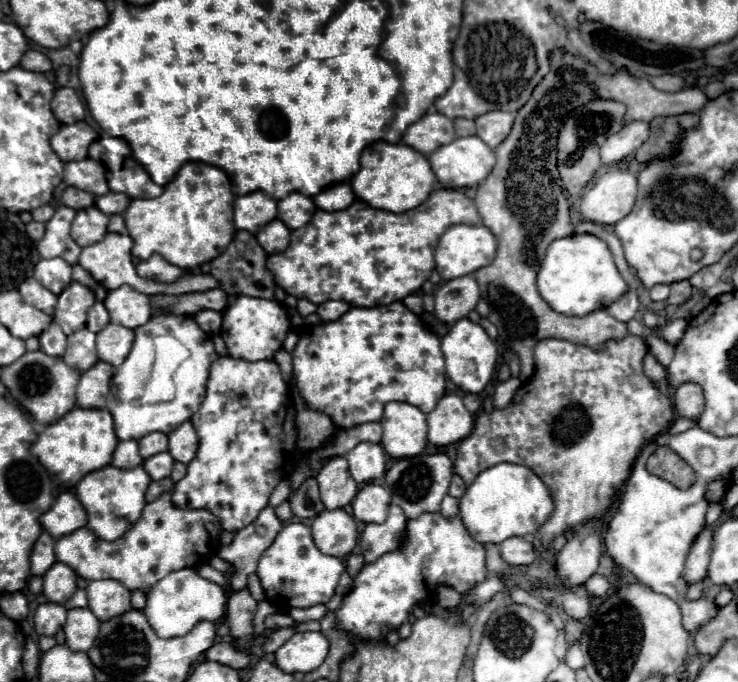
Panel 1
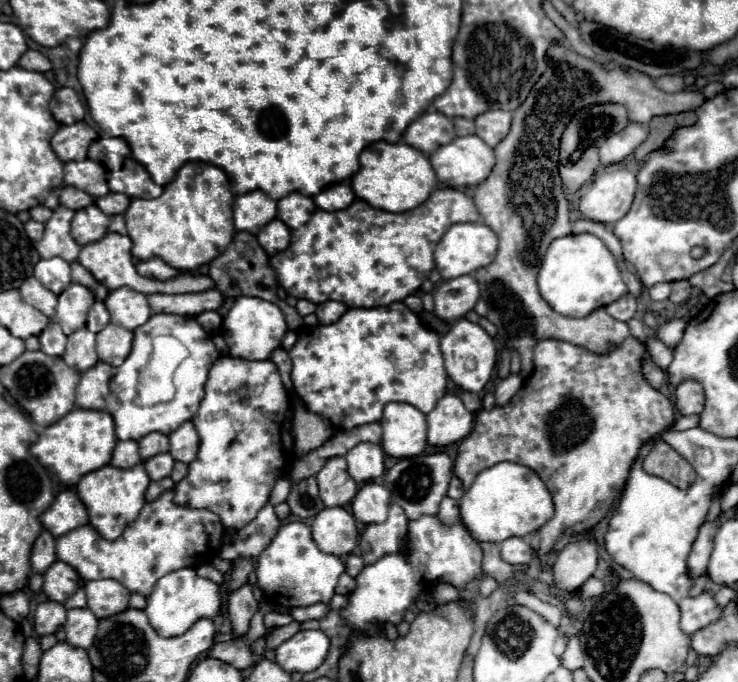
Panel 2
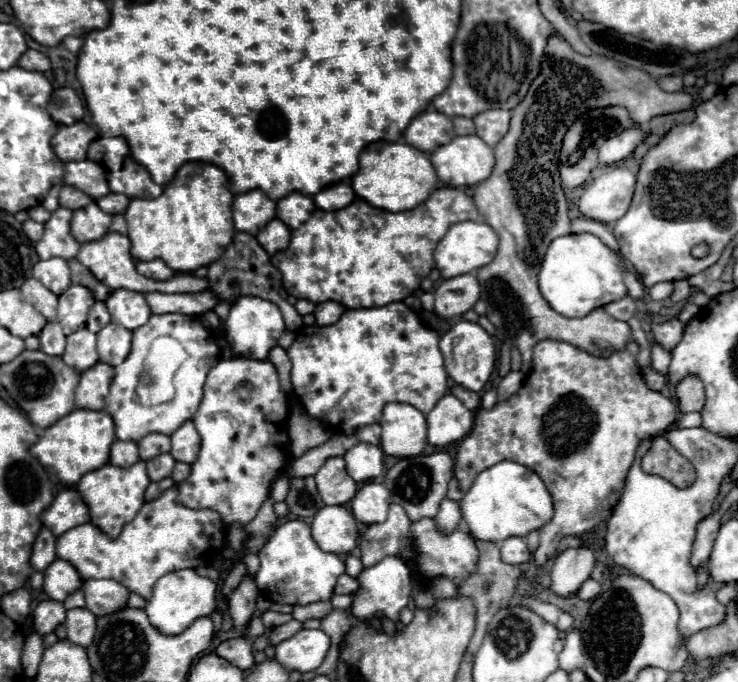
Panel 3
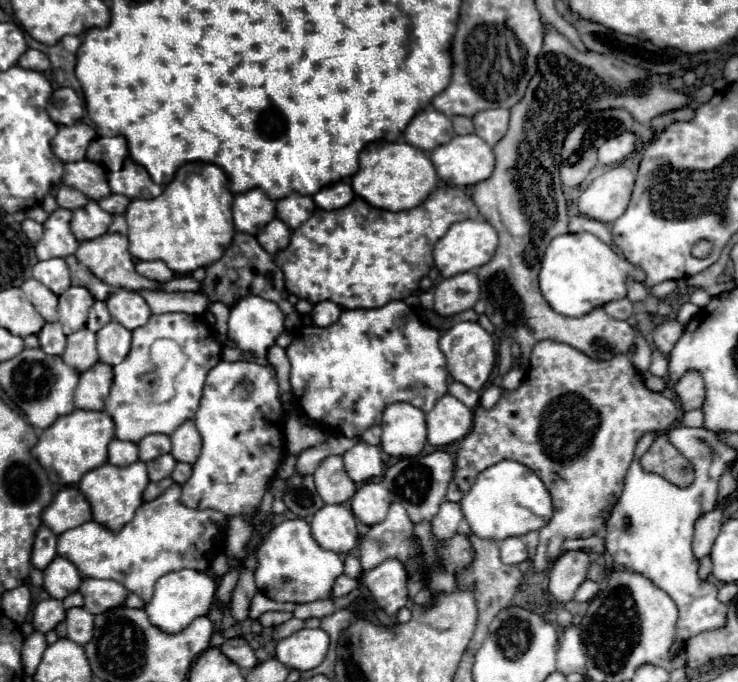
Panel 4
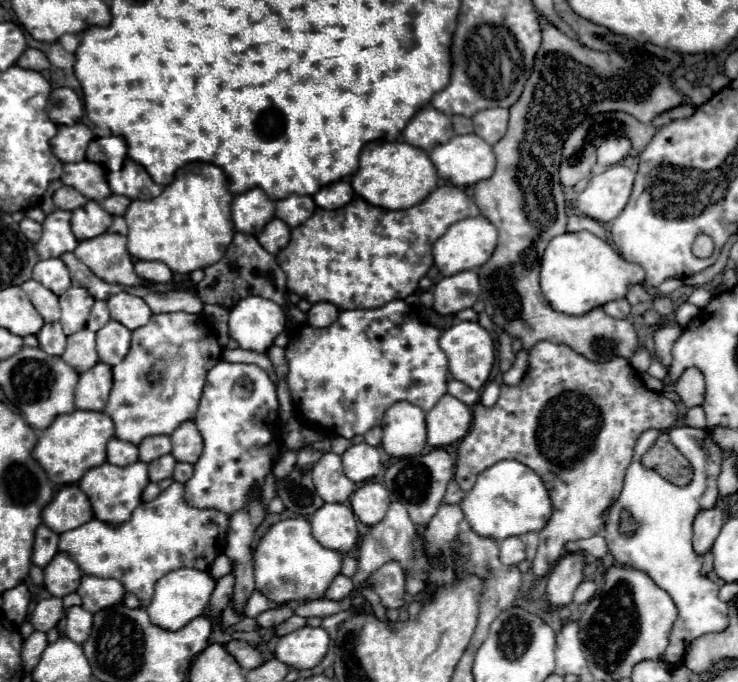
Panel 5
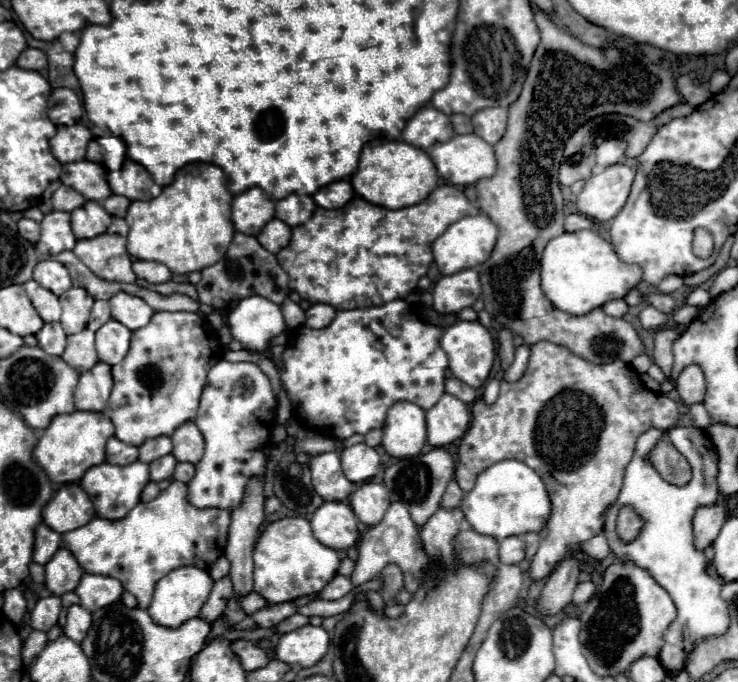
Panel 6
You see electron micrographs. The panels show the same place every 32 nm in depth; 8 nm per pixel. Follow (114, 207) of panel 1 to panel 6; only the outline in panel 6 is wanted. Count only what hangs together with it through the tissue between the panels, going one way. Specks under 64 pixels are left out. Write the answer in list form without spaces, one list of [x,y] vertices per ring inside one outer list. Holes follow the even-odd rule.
[[[112,194],[112,196],[108,196],[108,200],[102,202],[102,206],[104,206],[104,210],[106,210],[108,214],[112,214],[112,216],[124,216],[126,210],[128,210],[128,206],[130,206],[130,200],[128,200],[126,196]]]

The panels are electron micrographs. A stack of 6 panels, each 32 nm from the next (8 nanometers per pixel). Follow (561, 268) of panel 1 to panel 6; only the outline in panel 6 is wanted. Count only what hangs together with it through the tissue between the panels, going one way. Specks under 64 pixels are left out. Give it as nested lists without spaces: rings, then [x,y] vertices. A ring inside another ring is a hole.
[[[592,230],[564,232],[552,238],[542,254],[542,292],[556,310],[580,316],[610,300],[624,298],[630,288],[642,282],[642,270],[636,264],[622,262],[612,244]]]

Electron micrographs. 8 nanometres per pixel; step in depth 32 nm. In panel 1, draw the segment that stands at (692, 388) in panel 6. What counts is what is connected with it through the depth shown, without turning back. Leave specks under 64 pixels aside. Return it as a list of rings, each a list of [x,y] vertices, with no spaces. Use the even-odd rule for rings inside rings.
[[[682,384],[674,396],[674,408],[680,418],[698,420],[704,410],[704,396],[698,384]]]

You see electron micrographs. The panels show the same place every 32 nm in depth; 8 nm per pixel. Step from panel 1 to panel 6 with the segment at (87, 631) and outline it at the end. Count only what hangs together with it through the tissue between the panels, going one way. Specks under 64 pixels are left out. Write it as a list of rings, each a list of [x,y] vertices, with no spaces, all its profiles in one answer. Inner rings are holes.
[[[74,604],[68,608],[68,620],[64,626],[64,634],[74,640],[74,642],[82,642],[84,636],[88,634],[88,628],[92,624],[92,614],[88,610],[84,610],[82,606]]]

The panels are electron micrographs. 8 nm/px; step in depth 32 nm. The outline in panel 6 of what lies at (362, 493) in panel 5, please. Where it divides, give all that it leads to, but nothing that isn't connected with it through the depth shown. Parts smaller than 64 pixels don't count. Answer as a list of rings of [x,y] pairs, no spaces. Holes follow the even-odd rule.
[[[364,482],[352,496],[350,496],[352,510],[356,512],[356,518],[366,524],[374,526],[384,518],[384,512],[388,510],[390,496],[384,484],[376,482]]]

